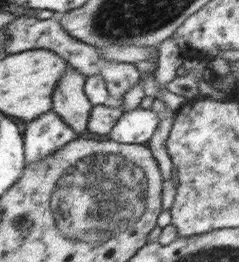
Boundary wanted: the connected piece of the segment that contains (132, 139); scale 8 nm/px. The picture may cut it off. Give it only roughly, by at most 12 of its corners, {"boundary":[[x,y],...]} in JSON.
{"boundary":[[124,111],[109,132],[118,143],[144,145],[154,136],[157,112]]}

